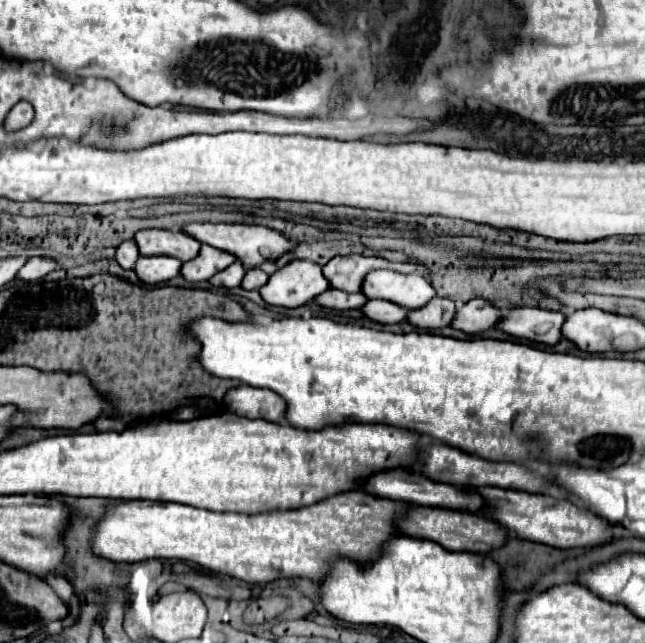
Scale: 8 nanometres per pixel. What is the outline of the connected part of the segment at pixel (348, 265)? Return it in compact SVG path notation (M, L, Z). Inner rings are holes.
M346 255L334 257L324 267L322 273L326 275L330 287L340 291L360 291L362 279L372 269L392 269L398 273L416 273L430 279L430 271L422 265L414 263L390 263L382 257L362 257L362 255Z

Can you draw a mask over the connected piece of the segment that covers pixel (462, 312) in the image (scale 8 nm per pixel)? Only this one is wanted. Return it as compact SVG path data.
M470 299L468 303L460 305L460 309L454 315L454 323L450 327L460 329L464 333L480 333L490 327L494 327L502 317L502 311L496 309L486 299Z

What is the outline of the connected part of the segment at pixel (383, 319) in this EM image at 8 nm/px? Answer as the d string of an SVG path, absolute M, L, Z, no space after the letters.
M370 299L362 305L362 313L378 323L400 323L406 319L406 309L390 303L390 301L382 301L382 299Z

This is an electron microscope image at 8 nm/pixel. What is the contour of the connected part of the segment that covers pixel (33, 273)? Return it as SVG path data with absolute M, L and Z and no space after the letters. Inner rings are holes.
M32 257L24 263L24 267L18 271L16 279L22 279L22 281L36 281L36 279L42 279L44 275L48 275L50 271L56 269L56 263L50 261L50 259L42 259L42 257Z

